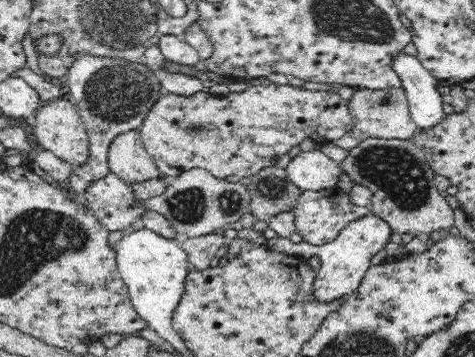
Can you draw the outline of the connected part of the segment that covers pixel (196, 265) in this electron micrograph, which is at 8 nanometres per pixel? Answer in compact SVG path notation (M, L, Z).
M222 231L186 240L182 244L182 248L188 255L190 269L194 271L207 270L224 243L226 243L226 239L222 236Z

